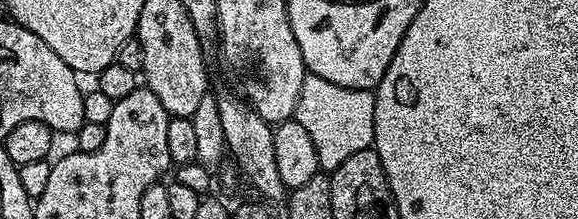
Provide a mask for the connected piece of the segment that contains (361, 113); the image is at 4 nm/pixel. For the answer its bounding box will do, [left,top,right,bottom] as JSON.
[293,75,375,173]

